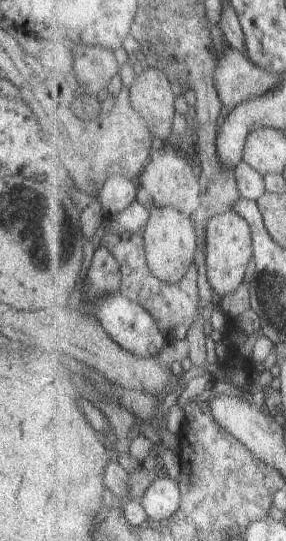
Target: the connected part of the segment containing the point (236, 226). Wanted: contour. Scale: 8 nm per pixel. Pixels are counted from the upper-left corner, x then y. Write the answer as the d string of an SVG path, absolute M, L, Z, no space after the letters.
M236 209L217 215L209 223L208 266L212 285L224 298L242 287L255 260L255 234L250 220Z

